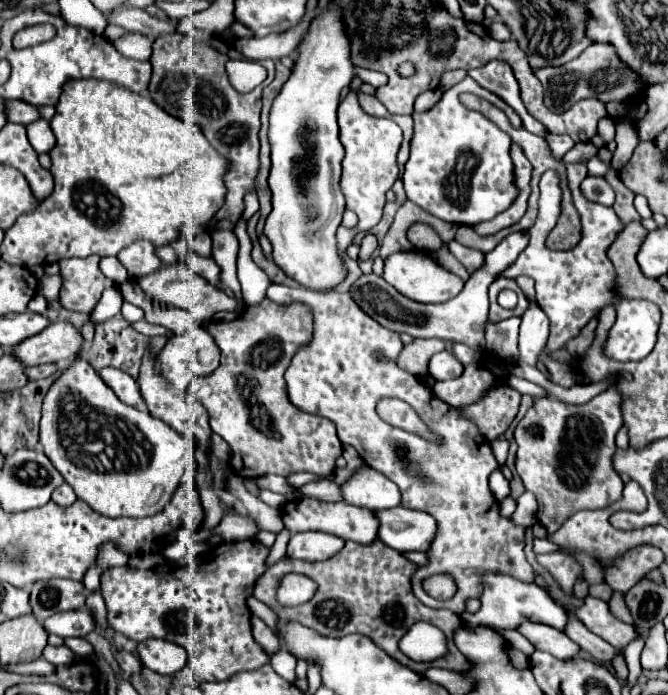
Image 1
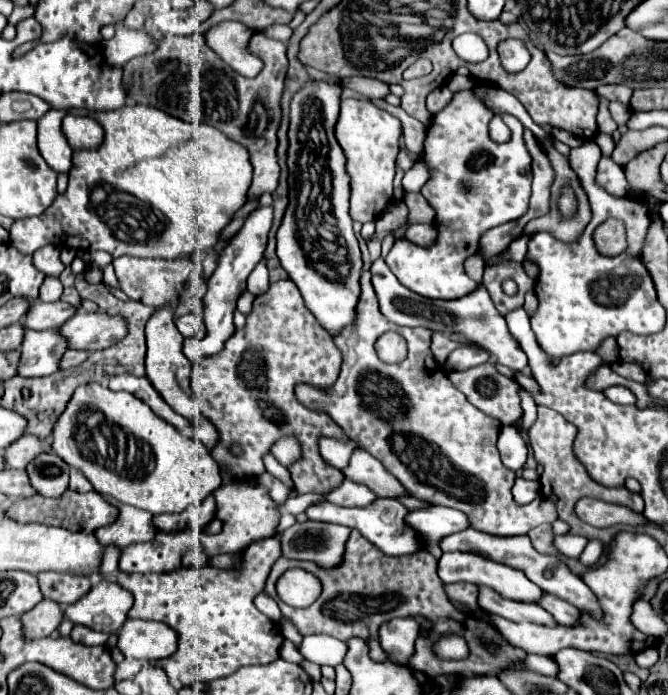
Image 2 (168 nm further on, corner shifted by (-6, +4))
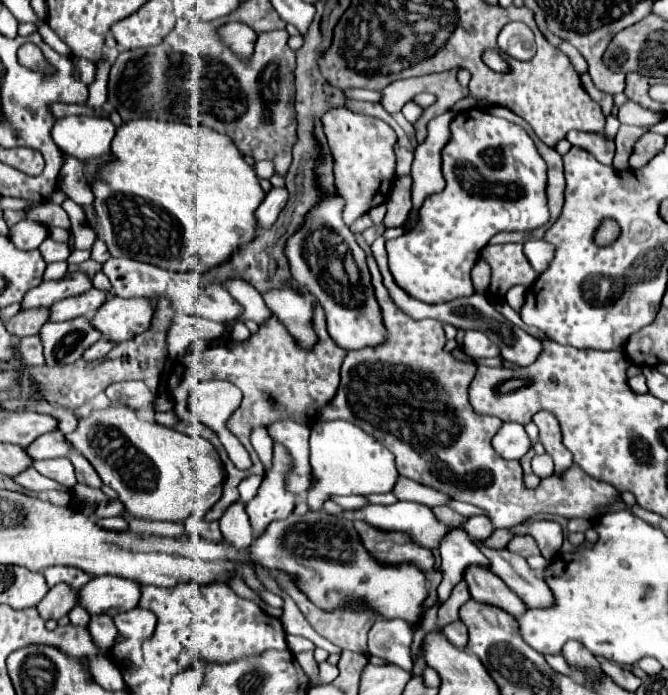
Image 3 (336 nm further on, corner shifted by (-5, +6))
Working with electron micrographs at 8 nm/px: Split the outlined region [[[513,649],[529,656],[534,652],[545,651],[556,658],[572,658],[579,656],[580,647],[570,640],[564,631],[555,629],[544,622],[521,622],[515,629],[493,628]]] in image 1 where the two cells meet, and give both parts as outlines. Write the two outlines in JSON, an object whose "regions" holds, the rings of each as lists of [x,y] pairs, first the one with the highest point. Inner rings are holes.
{"regions":[[[[521,622],[517,631],[529,639],[538,651],[551,653],[556,658],[572,658],[579,656],[580,647],[570,640],[564,631],[555,629],[544,622]]],[[[494,627],[493,631],[503,637],[507,645],[510,645],[513,649],[519,649],[521,653],[531,656],[537,651],[537,649],[534,648],[534,645],[532,645],[532,642],[530,642],[529,639],[526,639],[524,635],[521,635],[519,631],[515,629]]]]}

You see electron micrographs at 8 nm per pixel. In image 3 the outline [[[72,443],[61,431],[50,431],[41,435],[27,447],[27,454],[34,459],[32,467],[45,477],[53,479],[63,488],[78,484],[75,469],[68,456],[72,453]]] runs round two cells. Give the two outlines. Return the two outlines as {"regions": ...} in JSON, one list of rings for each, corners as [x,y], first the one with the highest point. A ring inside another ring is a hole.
{"regions":[[[[50,431],[41,435],[27,447],[27,454],[34,460],[68,457],[72,453],[72,443],[61,431]]],[[[58,457],[55,459],[34,460],[32,467],[45,477],[53,479],[63,488],[71,488],[78,484],[75,469],[68,457]]]]}

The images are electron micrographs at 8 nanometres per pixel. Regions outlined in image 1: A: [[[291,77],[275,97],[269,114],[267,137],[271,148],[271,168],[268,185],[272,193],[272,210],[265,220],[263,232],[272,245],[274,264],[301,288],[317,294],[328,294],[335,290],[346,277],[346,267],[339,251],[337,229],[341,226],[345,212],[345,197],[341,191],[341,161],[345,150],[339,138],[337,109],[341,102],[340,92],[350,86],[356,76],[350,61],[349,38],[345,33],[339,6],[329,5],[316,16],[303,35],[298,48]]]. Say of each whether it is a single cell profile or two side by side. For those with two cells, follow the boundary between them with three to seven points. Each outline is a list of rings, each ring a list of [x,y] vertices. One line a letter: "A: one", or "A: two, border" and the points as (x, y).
A: one

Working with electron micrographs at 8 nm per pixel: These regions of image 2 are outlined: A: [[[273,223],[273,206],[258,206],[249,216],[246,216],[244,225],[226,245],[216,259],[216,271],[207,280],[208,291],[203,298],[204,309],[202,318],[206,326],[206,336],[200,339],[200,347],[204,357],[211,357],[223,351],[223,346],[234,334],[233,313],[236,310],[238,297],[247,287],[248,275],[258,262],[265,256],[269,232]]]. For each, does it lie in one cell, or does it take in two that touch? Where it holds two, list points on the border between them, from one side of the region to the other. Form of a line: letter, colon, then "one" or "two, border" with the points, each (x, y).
A: one

